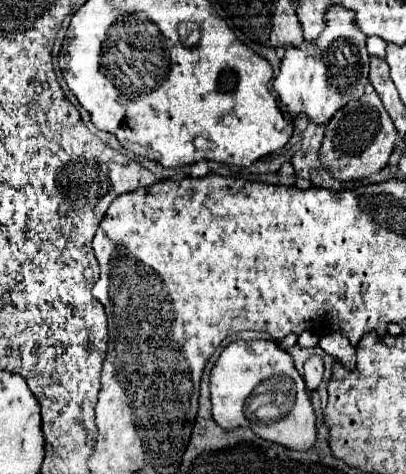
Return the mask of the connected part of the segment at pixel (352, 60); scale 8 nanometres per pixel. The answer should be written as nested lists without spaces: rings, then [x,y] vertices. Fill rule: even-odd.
[[[333,6],[327,14],[327,28],[317,42],[301,48],[287,48],[285,58],[281,60],[281,72],[275,78],[273,88],[279,94],[283,108],[293,118],[305,114],[313,124],[327,124],[339,108],[357,100],[369,82],[369,54],[365,40],[367,36],[353,26],[353,14],[341,10],[341,6]]]

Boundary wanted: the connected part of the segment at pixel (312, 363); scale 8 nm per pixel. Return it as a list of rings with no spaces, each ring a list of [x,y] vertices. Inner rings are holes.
[[[311,356],[305,362],[305,372],[303,372],[303,380],[309,392],[315,392],[323,380],[323,360],[321,356]]]

